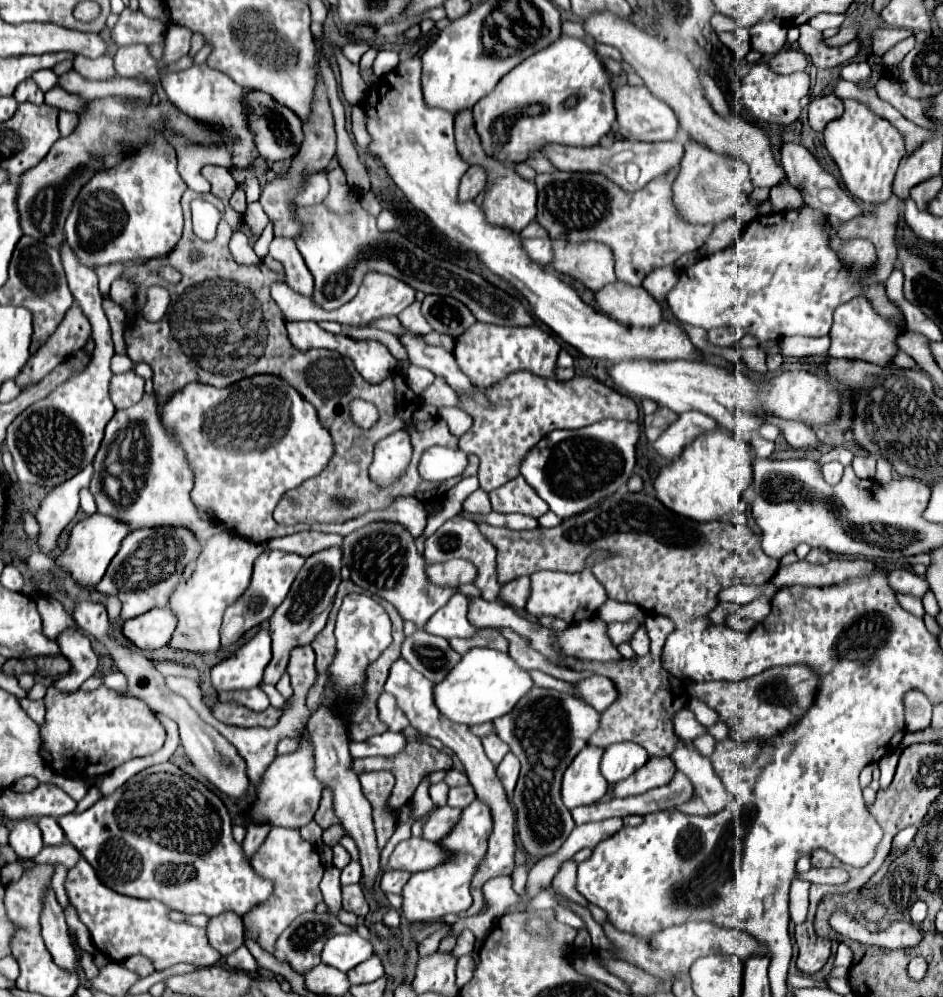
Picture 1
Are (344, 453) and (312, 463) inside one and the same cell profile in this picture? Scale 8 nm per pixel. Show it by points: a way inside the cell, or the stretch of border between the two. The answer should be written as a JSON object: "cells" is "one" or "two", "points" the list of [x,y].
{"cells":"two","points":[[331,437],[334,452],[327,467],[324,467],[324,471],[314,475],[311,479],[305,480],[305,482]]}

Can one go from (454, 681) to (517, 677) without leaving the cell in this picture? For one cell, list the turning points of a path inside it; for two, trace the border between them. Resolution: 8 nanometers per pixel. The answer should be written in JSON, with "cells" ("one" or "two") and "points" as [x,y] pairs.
{"cells":"one","points":[[464,675]]}

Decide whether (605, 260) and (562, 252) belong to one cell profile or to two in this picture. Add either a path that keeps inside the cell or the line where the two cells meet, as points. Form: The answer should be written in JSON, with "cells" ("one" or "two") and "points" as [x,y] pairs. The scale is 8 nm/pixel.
{"cells":"one","points":[[583,256]]}

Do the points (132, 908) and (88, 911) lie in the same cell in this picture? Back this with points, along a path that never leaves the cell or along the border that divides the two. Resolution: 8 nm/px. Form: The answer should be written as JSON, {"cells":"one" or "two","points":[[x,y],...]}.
{"cells":"one","points":[[94,901]]}

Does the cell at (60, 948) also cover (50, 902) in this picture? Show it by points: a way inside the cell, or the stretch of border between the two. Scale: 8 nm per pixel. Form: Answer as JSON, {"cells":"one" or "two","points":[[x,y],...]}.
{"cells":"one","points":[[48,914]]}

